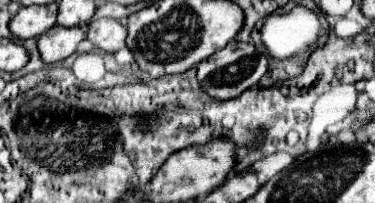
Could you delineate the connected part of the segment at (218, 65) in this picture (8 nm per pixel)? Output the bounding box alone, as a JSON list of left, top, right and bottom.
[198,40,268,100]

